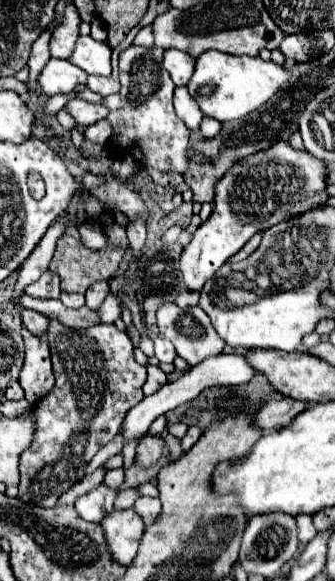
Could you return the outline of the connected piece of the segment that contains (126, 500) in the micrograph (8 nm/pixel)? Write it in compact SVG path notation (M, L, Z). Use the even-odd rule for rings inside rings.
M131 487L131 489L123 489L115 501L115 509L121 509L121 507L133 507L133 503L137 501L139 497L139 487Z

